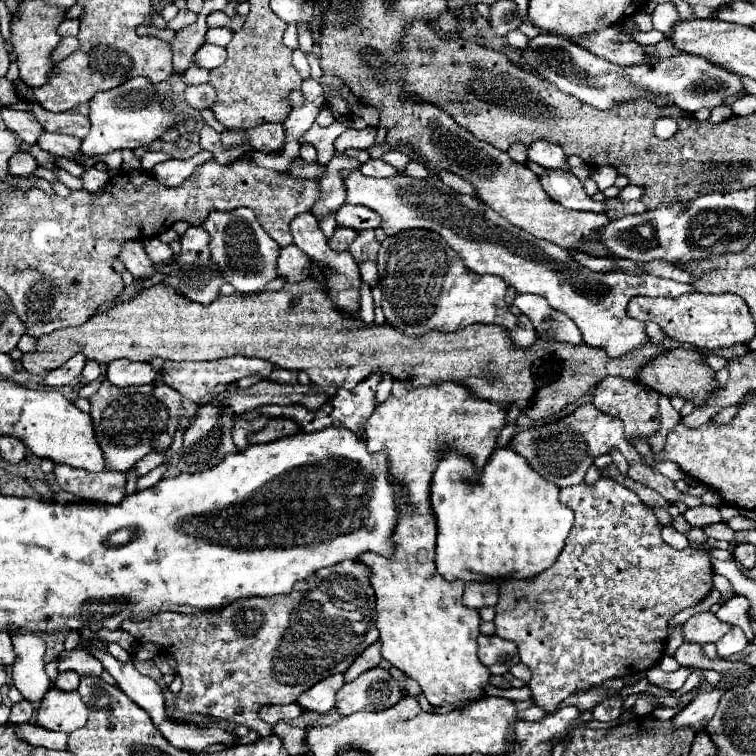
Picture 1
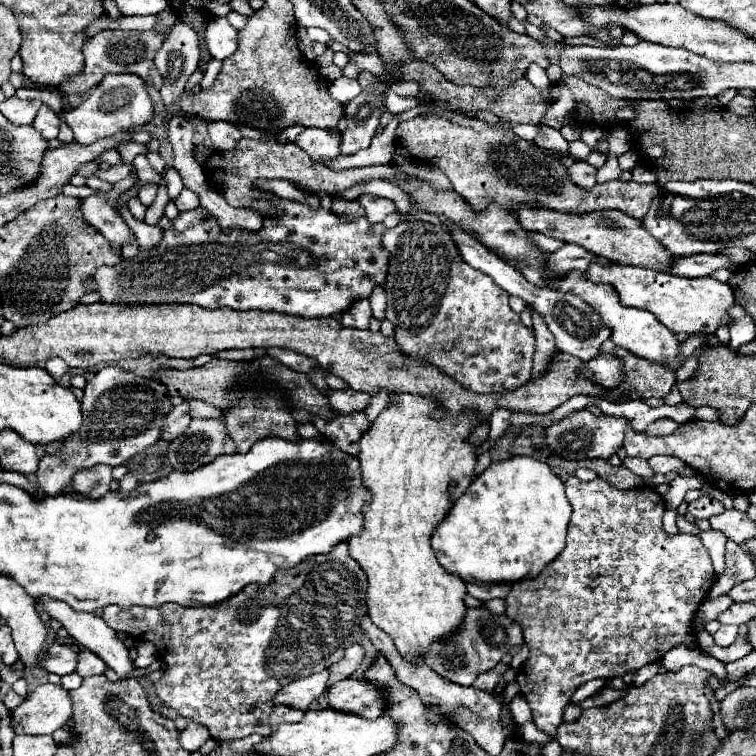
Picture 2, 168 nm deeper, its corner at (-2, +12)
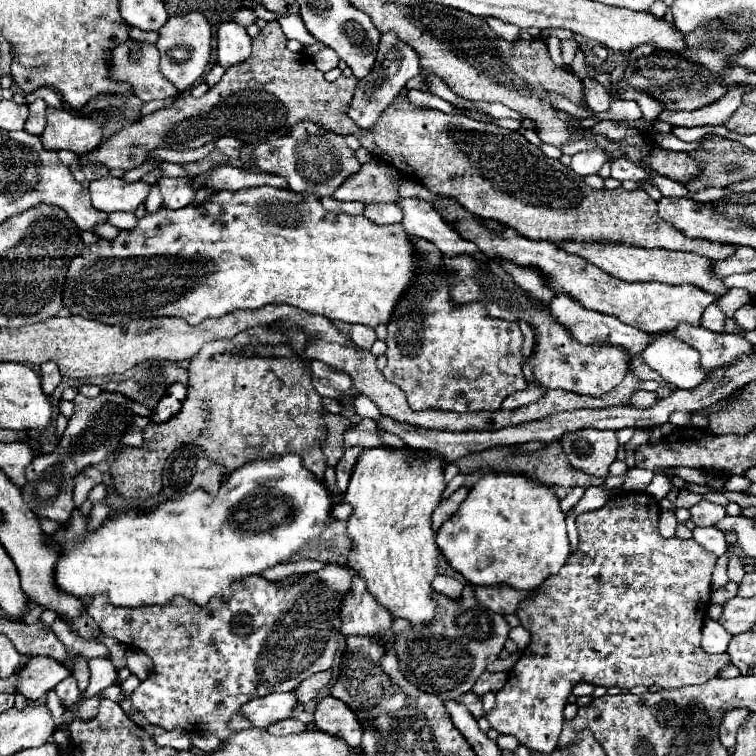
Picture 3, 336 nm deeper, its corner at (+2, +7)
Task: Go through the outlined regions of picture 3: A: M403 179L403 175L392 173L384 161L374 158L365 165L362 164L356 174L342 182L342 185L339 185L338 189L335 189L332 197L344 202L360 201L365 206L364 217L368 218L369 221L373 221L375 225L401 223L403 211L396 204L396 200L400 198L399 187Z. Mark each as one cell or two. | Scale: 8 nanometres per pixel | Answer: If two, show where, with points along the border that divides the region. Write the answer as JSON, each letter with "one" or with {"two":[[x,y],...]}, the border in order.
{"A":{"two":[[395,204],[393,202],[378,202],[365,206]]}}

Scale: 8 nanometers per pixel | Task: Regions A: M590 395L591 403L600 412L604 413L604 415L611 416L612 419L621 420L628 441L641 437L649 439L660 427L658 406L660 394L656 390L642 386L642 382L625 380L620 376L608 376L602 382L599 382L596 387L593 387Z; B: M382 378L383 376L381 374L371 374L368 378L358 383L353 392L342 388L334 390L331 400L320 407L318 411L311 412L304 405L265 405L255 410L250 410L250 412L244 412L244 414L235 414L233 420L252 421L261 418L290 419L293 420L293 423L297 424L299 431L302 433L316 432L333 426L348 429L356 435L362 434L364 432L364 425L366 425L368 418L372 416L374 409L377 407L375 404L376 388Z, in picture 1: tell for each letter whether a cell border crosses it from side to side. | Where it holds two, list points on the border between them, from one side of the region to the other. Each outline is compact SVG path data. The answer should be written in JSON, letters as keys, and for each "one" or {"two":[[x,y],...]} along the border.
{"A":"one","B":"one"}

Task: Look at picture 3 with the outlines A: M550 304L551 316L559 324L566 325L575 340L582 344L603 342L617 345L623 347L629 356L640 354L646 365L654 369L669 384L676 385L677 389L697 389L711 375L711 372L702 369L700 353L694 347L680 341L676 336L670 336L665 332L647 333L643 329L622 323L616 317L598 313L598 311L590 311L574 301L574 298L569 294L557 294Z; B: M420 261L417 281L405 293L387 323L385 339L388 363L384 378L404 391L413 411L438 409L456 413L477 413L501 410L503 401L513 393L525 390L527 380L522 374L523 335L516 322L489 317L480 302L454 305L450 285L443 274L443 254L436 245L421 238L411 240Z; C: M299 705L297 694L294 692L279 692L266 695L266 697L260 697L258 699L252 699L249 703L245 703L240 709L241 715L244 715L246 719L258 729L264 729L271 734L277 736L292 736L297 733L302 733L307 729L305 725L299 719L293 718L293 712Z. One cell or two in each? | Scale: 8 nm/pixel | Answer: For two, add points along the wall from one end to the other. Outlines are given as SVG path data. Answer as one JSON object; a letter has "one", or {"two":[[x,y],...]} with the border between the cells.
{"A":{"two":[[666,333],[658,335],[638,353]]},"B":"one","C":{"two":[[292,718],[277,720],[267,730]]}}

